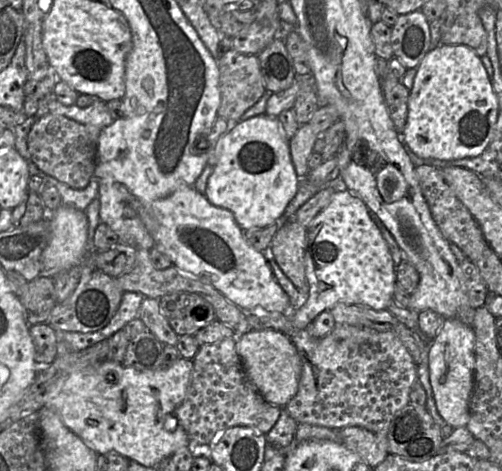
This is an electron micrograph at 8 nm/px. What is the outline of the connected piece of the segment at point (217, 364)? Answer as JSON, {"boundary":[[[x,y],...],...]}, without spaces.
{"boundary":[[[236,338],[202,345],[193,358],[186,395],[175,410],[178,423],[191,444],[209,444],[229,427],[248,426],[268,433],[279,418],[282,408],[266,402],[249,383],[236,352]]]}

